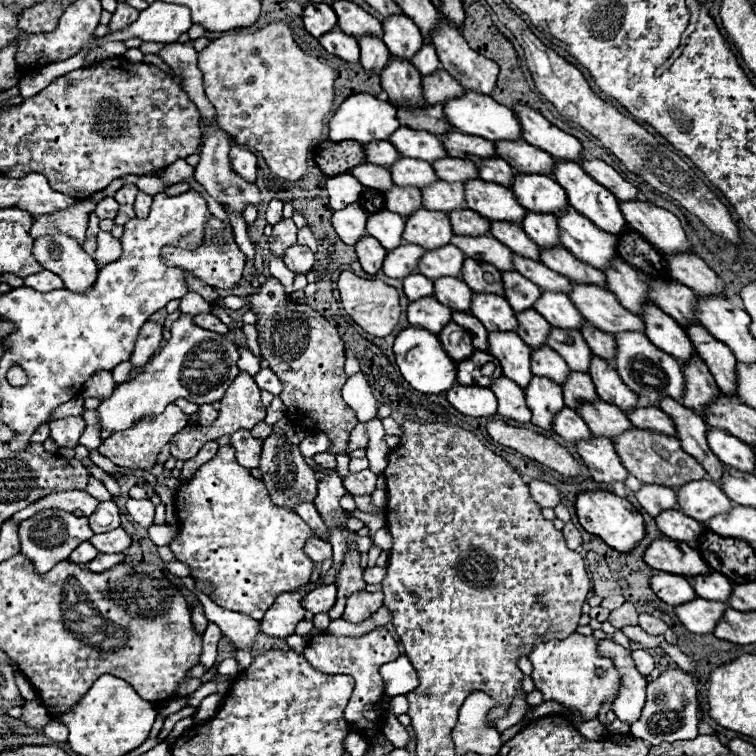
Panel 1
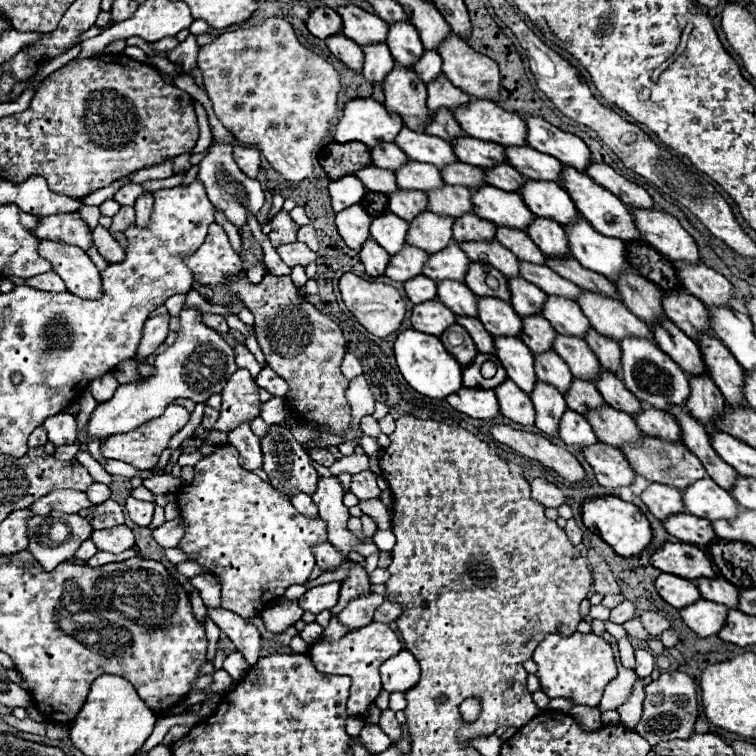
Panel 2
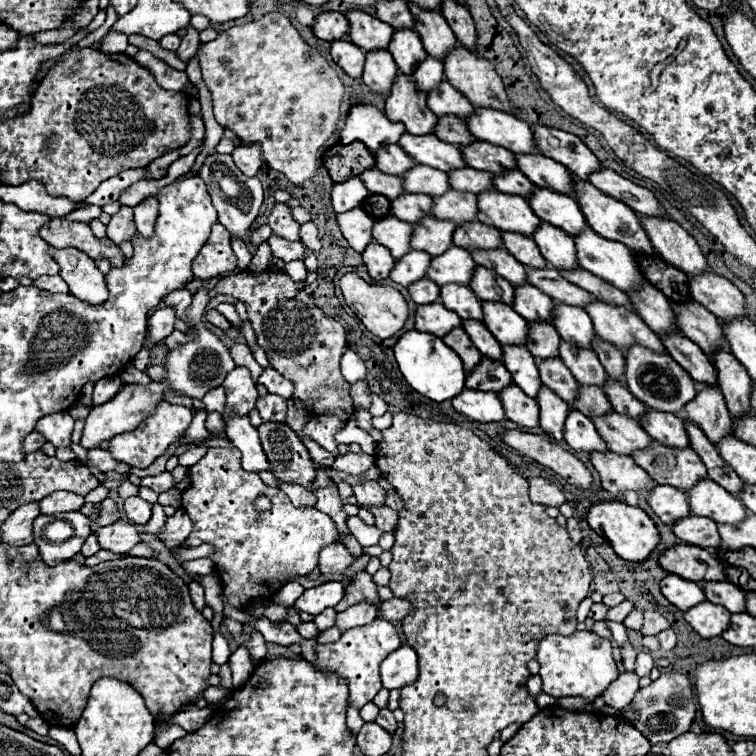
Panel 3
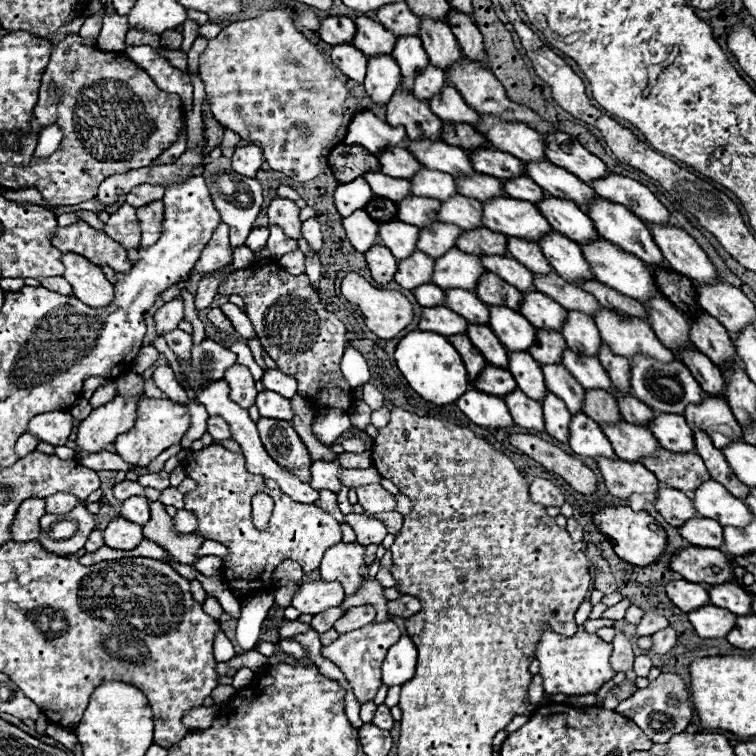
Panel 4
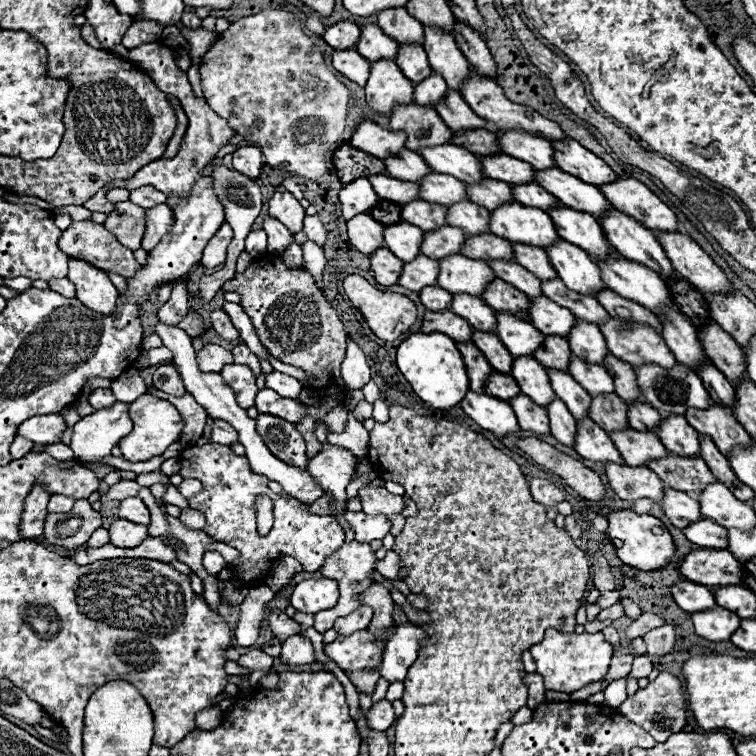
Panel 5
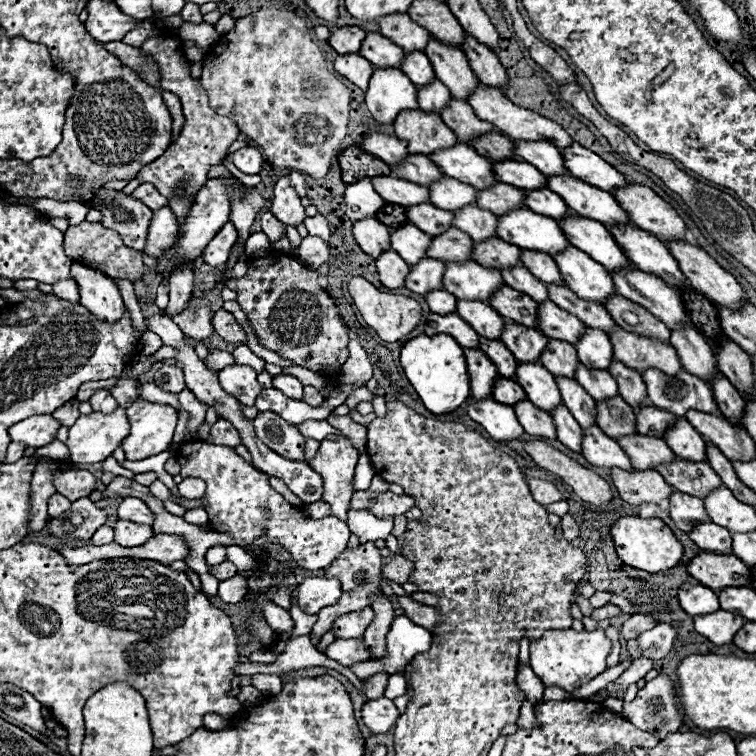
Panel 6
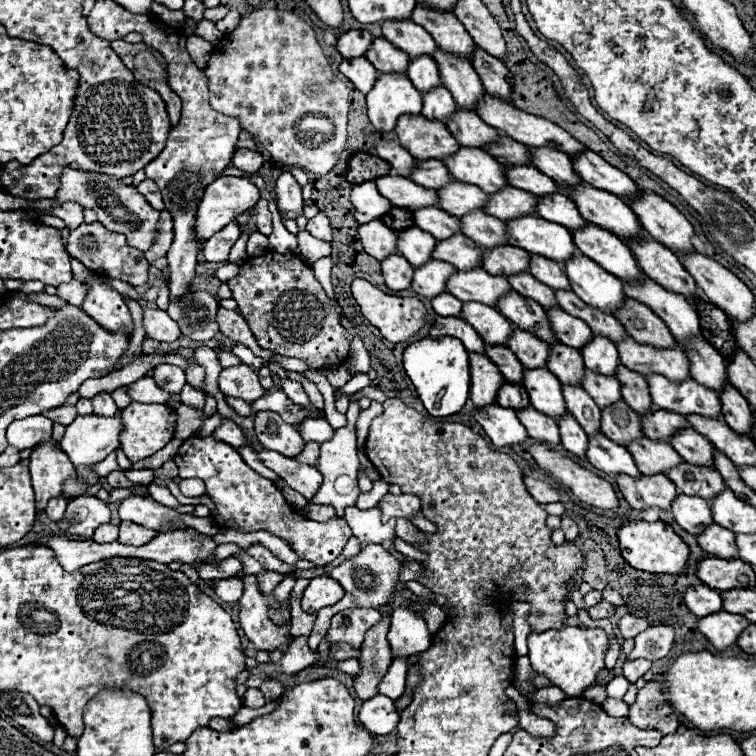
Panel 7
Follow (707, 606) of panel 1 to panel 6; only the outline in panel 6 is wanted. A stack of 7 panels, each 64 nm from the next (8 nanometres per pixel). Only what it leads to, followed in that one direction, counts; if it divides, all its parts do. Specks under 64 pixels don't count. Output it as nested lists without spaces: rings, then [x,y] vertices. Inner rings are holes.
[[[716,610],[712,614],[694,616],[696,632],[708,638],[712,644],[730,644],[734,634],[744,626],[744,618],[736,618],[736,614],[728,614],[726,610]]]

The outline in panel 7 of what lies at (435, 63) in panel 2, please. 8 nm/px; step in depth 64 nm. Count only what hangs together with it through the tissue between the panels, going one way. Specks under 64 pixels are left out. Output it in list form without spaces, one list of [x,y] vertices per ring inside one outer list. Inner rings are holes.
[[[444,86],[422,92],[422,106],[424,106],[422,114],[426,118],[438,120],[438,122],[446,122],[448,116],[456,110],[456,102],[454,102],[452,94]]]

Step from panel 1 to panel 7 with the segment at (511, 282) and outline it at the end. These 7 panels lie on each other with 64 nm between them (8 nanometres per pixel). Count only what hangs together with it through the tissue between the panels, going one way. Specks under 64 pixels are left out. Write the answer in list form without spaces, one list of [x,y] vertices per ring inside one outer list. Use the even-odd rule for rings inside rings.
[[[548,308],[546,314],[554,336],[562,344],[568,344],[572,348],[582,348],[590,340],[592,330],[586,326],[586,322],[580,322],[580,318],[572,318],[570,314],[564,314],[564,310],[560,308]]]

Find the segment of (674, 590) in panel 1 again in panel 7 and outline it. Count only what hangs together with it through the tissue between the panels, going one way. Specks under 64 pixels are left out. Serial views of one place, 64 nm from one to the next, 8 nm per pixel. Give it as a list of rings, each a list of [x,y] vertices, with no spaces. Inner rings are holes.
[[[704,584],[698,586],[690,586],[684,592],[684,604],[688,606],[688,610],[696,616],[708,616],[714,612],[722,610],[722,602],[720,602],[720,594]]]

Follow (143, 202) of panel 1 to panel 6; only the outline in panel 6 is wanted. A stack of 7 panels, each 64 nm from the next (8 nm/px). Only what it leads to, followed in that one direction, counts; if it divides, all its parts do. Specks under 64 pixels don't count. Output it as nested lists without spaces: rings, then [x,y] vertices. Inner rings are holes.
[[[168,206],[152,212],[152,222],[148,228],[148,240],[144,252],[148,256],[158,256],[164,248],[168,248],[178,236],[178,220]]]

